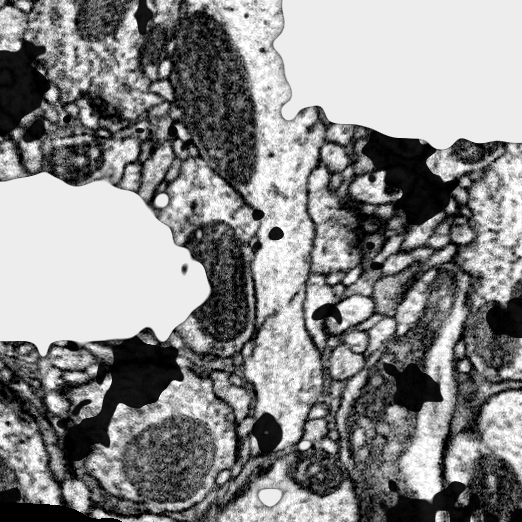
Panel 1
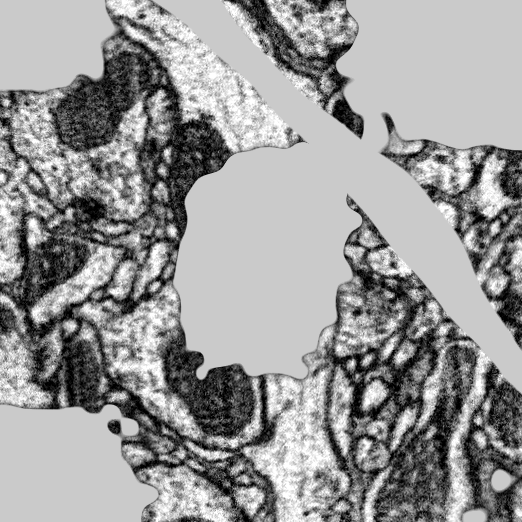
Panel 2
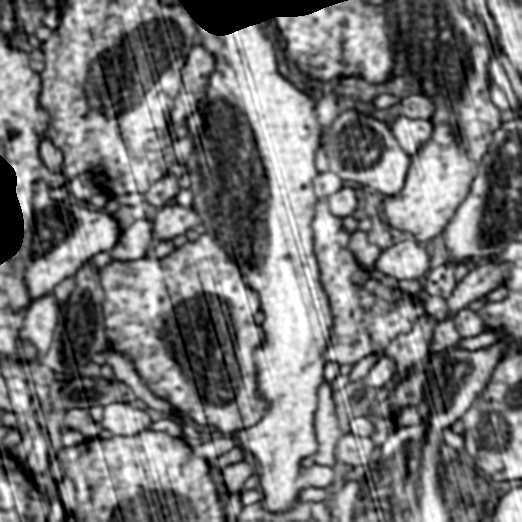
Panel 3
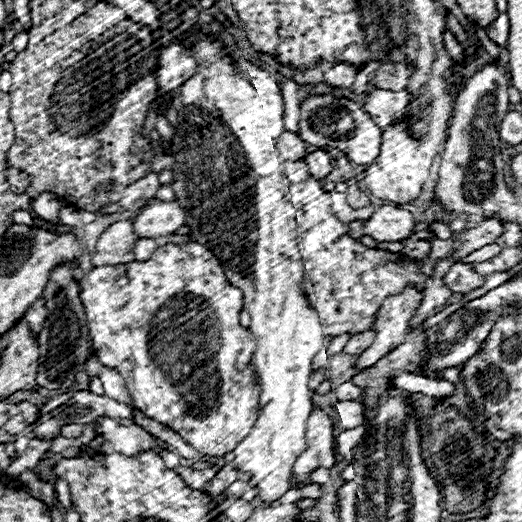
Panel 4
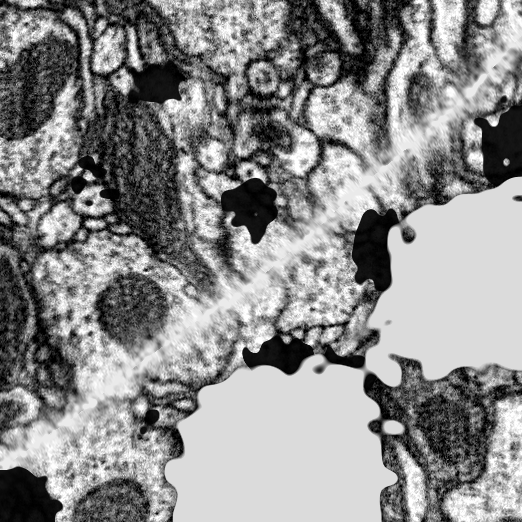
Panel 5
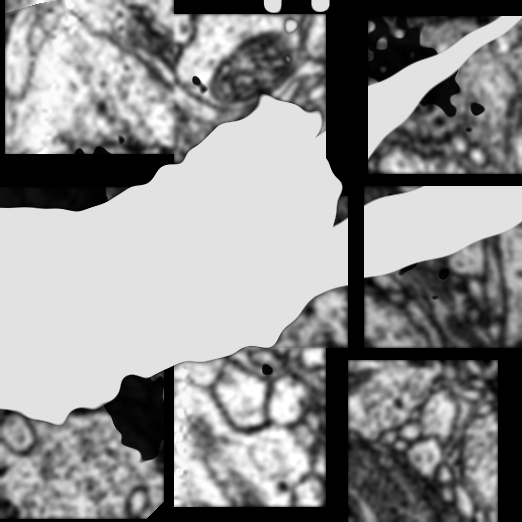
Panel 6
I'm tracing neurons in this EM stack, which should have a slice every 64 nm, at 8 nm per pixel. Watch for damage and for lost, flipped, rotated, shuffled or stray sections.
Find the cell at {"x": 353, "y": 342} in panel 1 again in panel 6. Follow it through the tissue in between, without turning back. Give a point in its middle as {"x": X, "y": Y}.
{"x": 499, "y": 45}

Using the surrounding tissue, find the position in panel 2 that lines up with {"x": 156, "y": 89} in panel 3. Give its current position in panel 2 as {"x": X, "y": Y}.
{"x": 126, "y": 123}

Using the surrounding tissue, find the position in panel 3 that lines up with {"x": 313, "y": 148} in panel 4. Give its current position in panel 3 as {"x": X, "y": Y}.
{"x": 339, "y": 181}

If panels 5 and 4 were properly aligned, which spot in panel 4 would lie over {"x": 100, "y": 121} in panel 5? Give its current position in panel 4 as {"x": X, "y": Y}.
{"x": 173, "y": 130}

